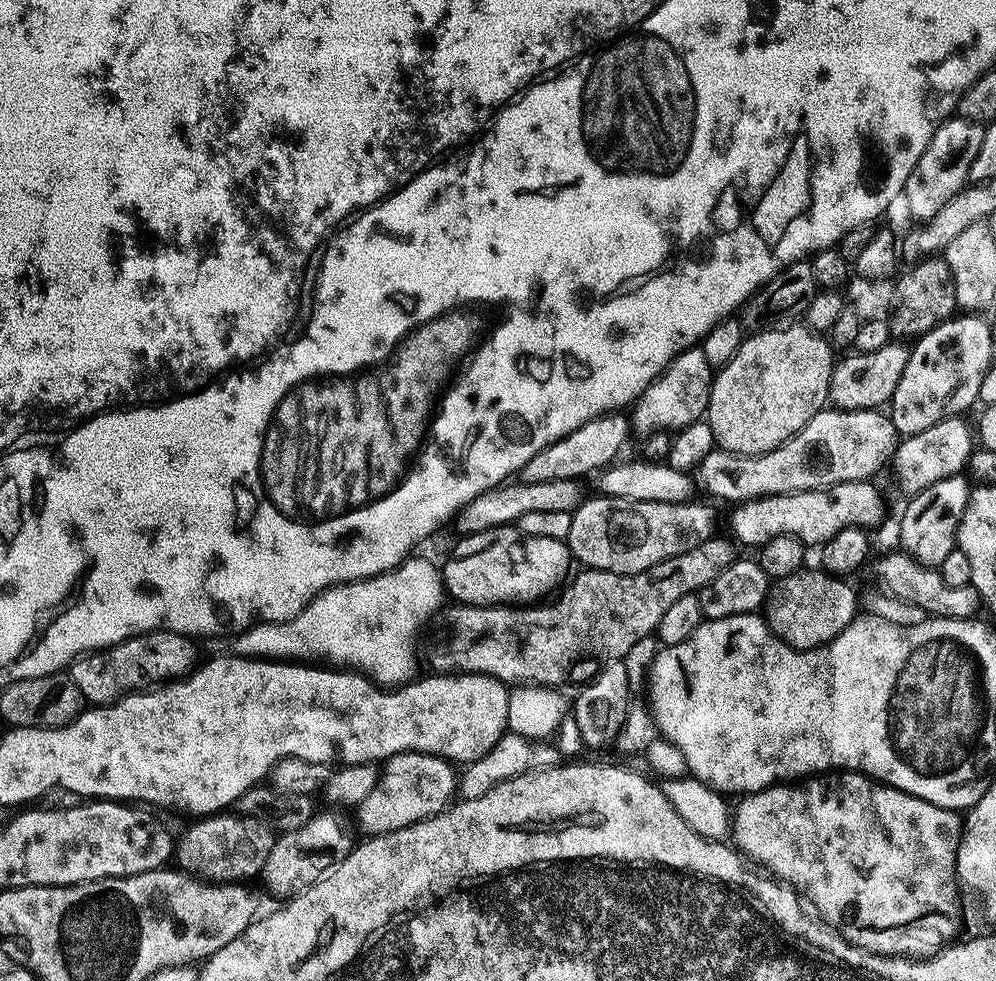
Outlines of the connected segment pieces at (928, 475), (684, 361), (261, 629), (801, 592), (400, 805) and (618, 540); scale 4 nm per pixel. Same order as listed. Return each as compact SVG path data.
M963 415L951 416L930 426L930 430L905 436L897 443L894 457L896 476L908 494L926 490L926 486L934 486L934 482L942 482L942 478L959 476L969 467L974 451L974 428L964 419Z
M692 354L677 356L667 371L661 375L662 383L659 384L658 389L649 391L635 401L630 412L631 427L635 431L637 428L640 432L660 432L663 428L679 430L690 426L698 418L703 417L708 410L710 372L707 367L699 367L696 368L696 360Z
M409 558L396 568L392 568L388 572L383 572L377 576L369 576L367 580L353 580L350 584L338 584L334 588L327 588L325 592L321 592L320 595L315 596L293 620L283 620L277 624L266 624L263 622L253 624L252 627L244 629L243 632L235 637L236 641L233 642L230 652L233 656L246 656L249 658L287 658L292 662L324 662L320 660L324 660L329 656L329 658L336 663L333 665L343 666L348 670L359 669L363 675L367 676L369 680L375 682L377 685L403 686L409 683L411 679L410 668L408 666L408 652L412 651L414 648L415 650L417 649L418 637L416 638L416 631L418 631L428 619L431 621L433 617L441 611L442 605L440 605L440 603L442 603L443 600L446 600L446 589L444 587L441 569L439 567L435 568L428 560Z
M823 570L808 571L795 572L779 581L780 593L776 596L776 605L770 615L772 631L792 648L802 652L831 644L832 639L858 616L856 592L844 581L847 579Z
M400 752L383 761L380 780L358 805L360 824L369 837L397 832L432 816L432 755L427 752Z
M596 494L593 500L585 499L572 512L570 534L567 538L569 553L581 560L584 568L606 570L618 575L636 576L638 573L650 570L664 559L672 559L686 551L694 550L698 545L714 536L712 527L716 524L716 516L704 504L685 502L671 504L670 502L646 502L645 500L627 500L617 496Z

